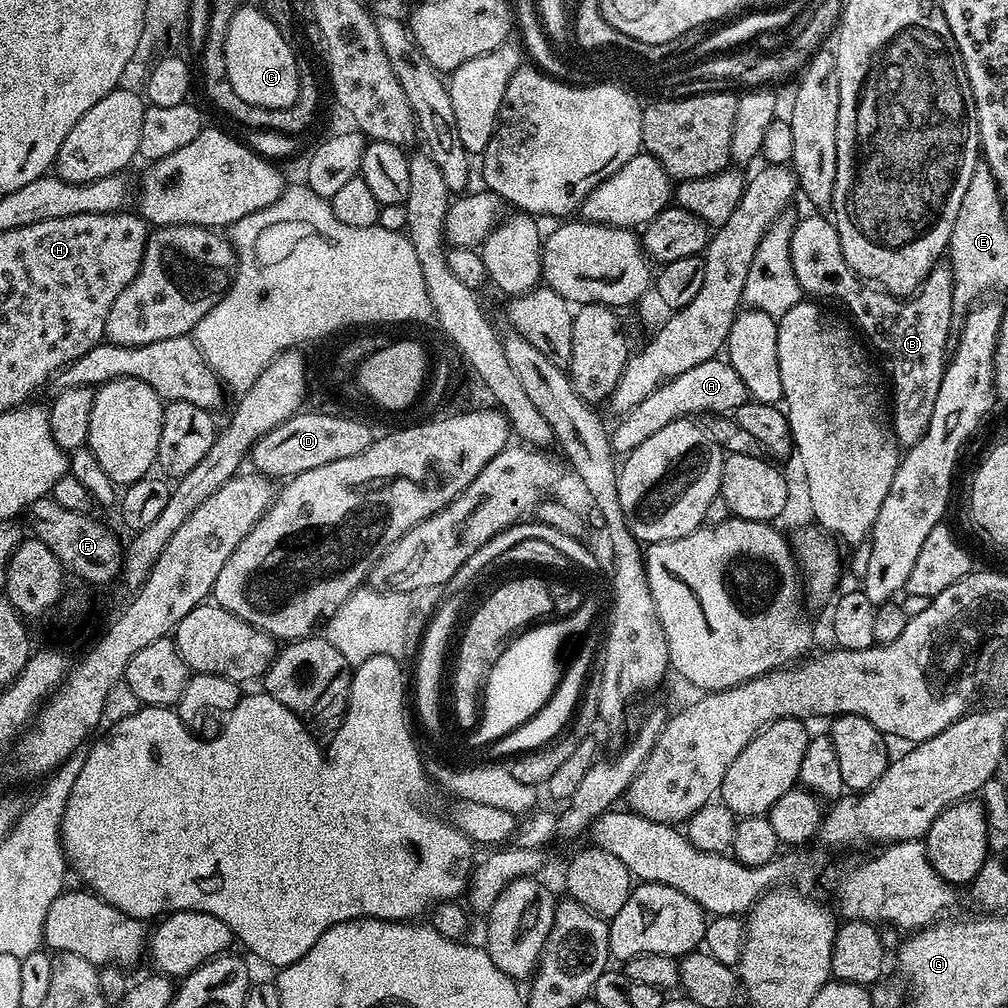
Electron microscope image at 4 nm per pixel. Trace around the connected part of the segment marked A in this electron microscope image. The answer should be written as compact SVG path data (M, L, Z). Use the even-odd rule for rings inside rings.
M727 359L707 360L691 370L686 370L686 374L678 374L672 380L659 384L649 396L638 402L638 406L634 406L634 410L623 413L619 417L620 425L616 429L613 427L610 432L613 453L630 453L639 444L646 442L650 434L658 434L662 426L675 420L695 417L695 412L732 414L738 406L748 403L749 399L742 378L738 378L734 366L729 364Z

